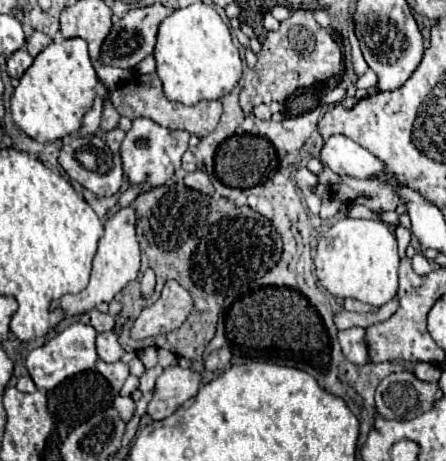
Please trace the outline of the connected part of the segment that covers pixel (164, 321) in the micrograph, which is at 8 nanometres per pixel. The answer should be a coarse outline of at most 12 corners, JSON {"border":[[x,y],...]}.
{"border":[[176,280],[134,320],[134,340],[182,326],[192,298]]}

